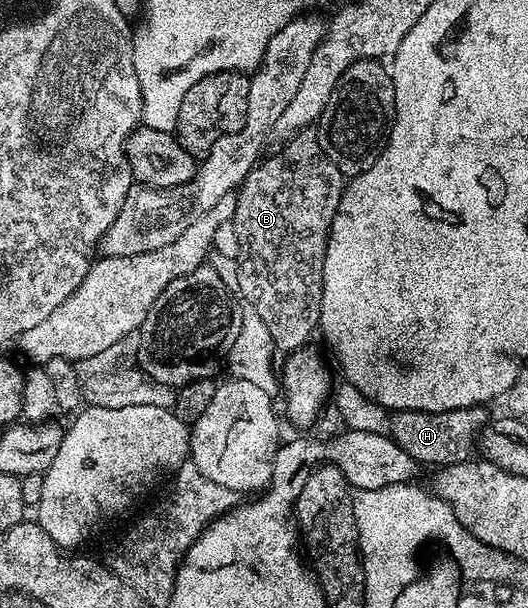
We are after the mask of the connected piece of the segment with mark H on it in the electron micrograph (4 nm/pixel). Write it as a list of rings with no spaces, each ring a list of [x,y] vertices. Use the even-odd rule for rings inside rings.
[[[483,406],[457,408],[445,412],[421,412],[420,410],[396,410],[390,415],[390,438],[404,449],[418,464],[438,468],[466,462],[476,449],[484,426],[488,425]]]

